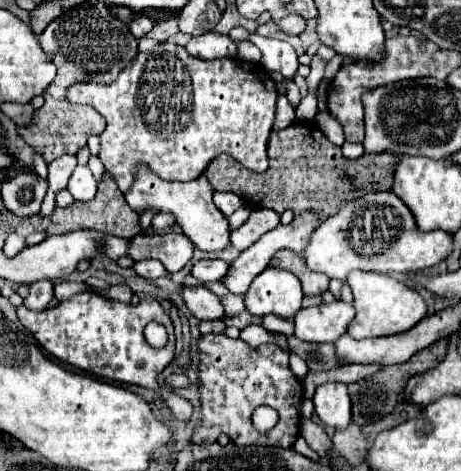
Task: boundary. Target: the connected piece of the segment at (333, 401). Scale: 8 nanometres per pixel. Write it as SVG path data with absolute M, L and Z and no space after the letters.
M324 383L316 387L314 409L324 425L346 429L352 419L350 407L350 395L344 383Z

